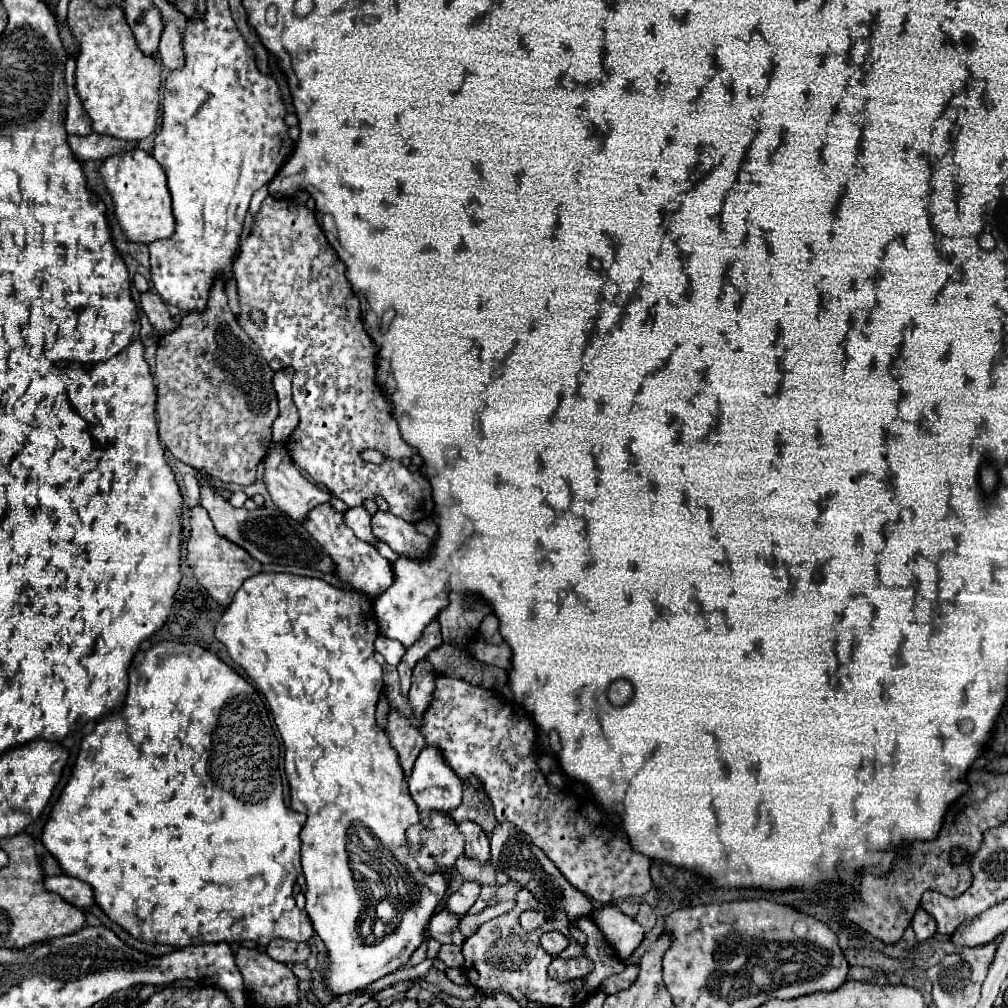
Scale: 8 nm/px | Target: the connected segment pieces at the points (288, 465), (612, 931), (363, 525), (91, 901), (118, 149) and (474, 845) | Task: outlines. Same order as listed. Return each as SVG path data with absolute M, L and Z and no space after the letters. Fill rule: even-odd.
M269 441L267 449L265 449L265 459L263 459L263 483L273 499L273 503L285 511L289 517L293 517L295 521L303 521L305 515L309 513L309 509L313 509L315 505L319 503L325 503L329 501L329 491L323 489L317 489L315 485L311 485L309 481L305 481L299 473L299 469L293 465L293 459L289 455L289 449L285 443L275 443L275 441Z
M611 905L595 911L593 921L601 929L601 933L605 935L605 939L615 949L621 961L627 961L645 937L643 927L637 921L629 919L617 907L611 907Z
M355 507L355 509L347 509L343 513L343 519L345 519L345 525L353 529L353 533L361 539L361 541L367 541L367 543L373 543L375 541L375 535L371 533L371 515L363 509L363 507Z
M61 875L61 877L51 877L53 883L53 891L57 891L65 901L77 905L79 909L87 909L91 905L95 905L95 895L93 895L93 889L91 885L87 885L85 881L81 879L75 879L75 877L67 877L67 875Z
M69 135L69 147L77 159L107 159L111 155L129 151L135 147L135 141L121 141L109 135Z
M471 821L461 823L459 831L465 835L465 857L485 865L489 861L489 837Z

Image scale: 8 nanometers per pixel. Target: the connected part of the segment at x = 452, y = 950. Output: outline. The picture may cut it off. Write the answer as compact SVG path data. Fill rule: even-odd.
M441 945L437 957L439 957L447 967L461 967L461 965L463 965L461 947L457 947L457 945Z

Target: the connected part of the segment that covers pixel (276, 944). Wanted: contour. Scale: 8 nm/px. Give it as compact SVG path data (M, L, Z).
M277 939L267 945L267 955L281 963L295 963L295 961L303 963L309 959L311 949L307 943L293 943L293 941Z

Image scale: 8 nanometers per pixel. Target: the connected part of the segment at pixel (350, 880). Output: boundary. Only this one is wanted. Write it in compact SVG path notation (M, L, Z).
M259 573L259 575L249 577L241 585L241 589L235 593L231 605L225 609L225 613L221 615L221 619L215 627L215 637L227 647L229 657L239 667L245 669L245 673L251 677L255 687L265 695L274 723L279 729L279 735L281 735L283 745L285 745L285 777L287 777L289 791L291 791L291 809L307 815L307 823L301 829L301 863L303 863L303 875L307 881L307 893L305 893L307 913L311 917L313 929L323 939L323 943L329 951L329 959L331 959L331 967L325 975L325 981L335 983L341 979L339 971L341 969L347 971L347 977L345 977L347 985L329 985L329 989L335 995L363 989L363 987L371 985L373 981L377 981L379 977L385 977L387 973L397 971L409 959L409 955L421 945L421 941L425 939L425 929L429 925L429 919L431 919L437 903L443 899L445 889L447 889L445 877L441 873L427 877L425 873L419 871L417 863L407 855L405 831L409 825L419 821L419 813L417 813L417 805L411 803L411 797L407 791L407 777L403 775L403 769L397 761L397 751L389 745L385 733L375 723L375 705L377 705L379 695L383 691L381 665L373 657L373 653L375 653L373 641L377 639L377 635L379 635L379 627L375 621L373 605L363 595L359 595L355 591L339 589L339 587L335 587L323 579L317 579L317 577L281 575L281 573Z

